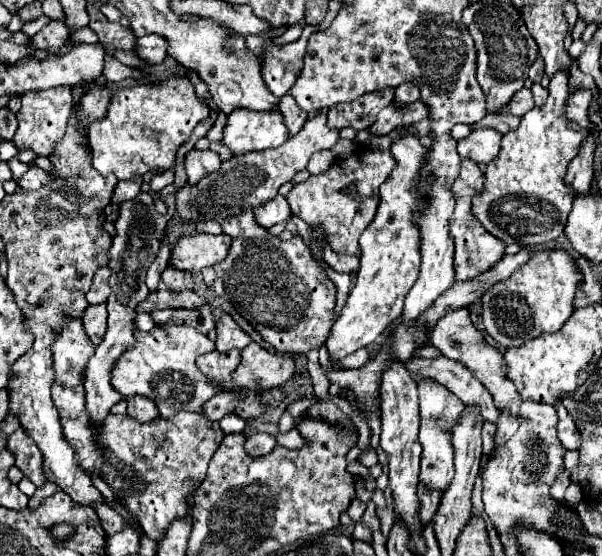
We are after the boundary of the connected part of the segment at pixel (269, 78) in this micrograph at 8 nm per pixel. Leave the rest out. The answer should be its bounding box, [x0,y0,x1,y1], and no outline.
[246,25,314,87]

